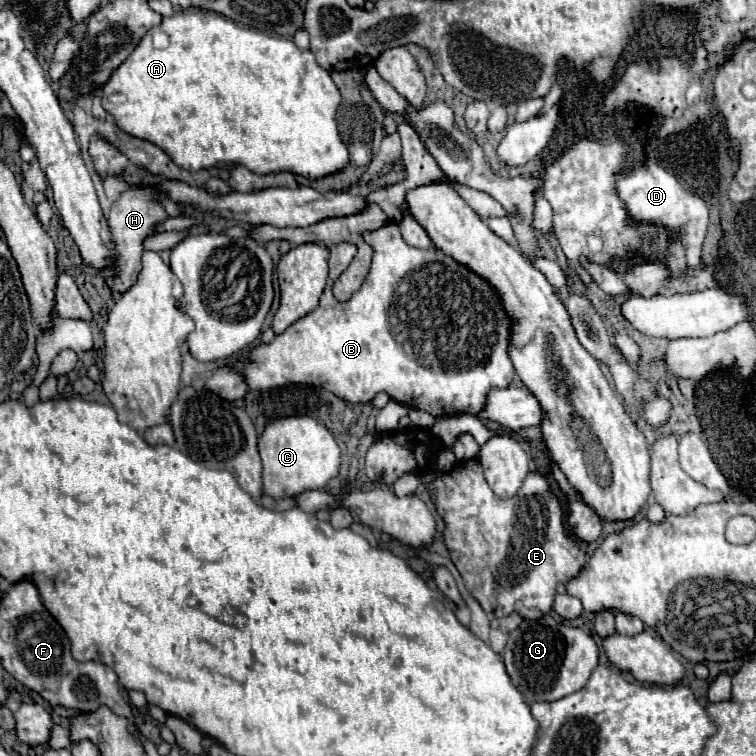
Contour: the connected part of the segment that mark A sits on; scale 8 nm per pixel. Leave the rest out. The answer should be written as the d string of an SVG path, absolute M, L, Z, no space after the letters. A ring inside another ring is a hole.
M201 8L179 10L171 18L163 18L163 22L159 26L151 28L143 36L143 40L137 44L137 48L131 52L131 56L127 56L127 60L123 60L123 64L111 74L107 84L101 88L103 108L115 118L115 124L125 134L141 138L141 140L151 140L151 144L159 144L159 148L163 148L163 152L167 152L167 156L171 156L171 160L175 160L175 164L179 164L181 168L191 170L191 172L201 170L201 168L213 168L213 166L225 168L231 164L241 164L255 174L271 174L271 172L289 170L289 172L301 174L305 178L321 178L321 176L327 176L327 174L333 174L333 172L345 168L349 162L349 156L347 156L345 144L341 142L341 136L337 132L337 122L335 122L335 112L341 102L341 94L339 94L339 88L335 86L335 82L331 80L329 72L323 70L315 62L315 56L309 50L303 52L287 38L269 34L263 30L255 32L253 29L236 23L227 16L221 16L211 10L201 10ZM155 32L165 32L169 36L169 44L165 48L153 46Z

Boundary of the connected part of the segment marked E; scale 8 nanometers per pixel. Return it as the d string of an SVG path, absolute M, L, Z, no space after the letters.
M465 460L457 462L451 472L437 476L427 486L427 492L439 516L445 520L445 544L451 560L463 576L469 592L479 600L485 612L491 610L495 616L517 612L527 620L537 620L551 610L557 584L569 582L585 566L585 552L567 530L565 510L541 472L531 472L513 498L499 498L489 488L479 460Z

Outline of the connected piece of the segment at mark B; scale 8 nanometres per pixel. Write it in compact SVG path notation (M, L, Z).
M411 214L403 216L399 226L391 222L375 232L363 232L363 240L373 246L373 262L361 290L343 304L333 298L331 286L355 258L357 246L347 242L331 246L329 278L317 310L291 324L283 334L275 336L273 342L257 346L247 360L235 362L245 374L247 386L251 390L265 390L287 384L311 384L333 392L349 404L365 404L371 402L375 394L387 392L391 400L407 408L425 410L437 418L477 414L483 408L483 398L489 388L507 388L515 374L511 358L507 356L513 320L507 316L499 292L485 278L433 248L425 228Z

